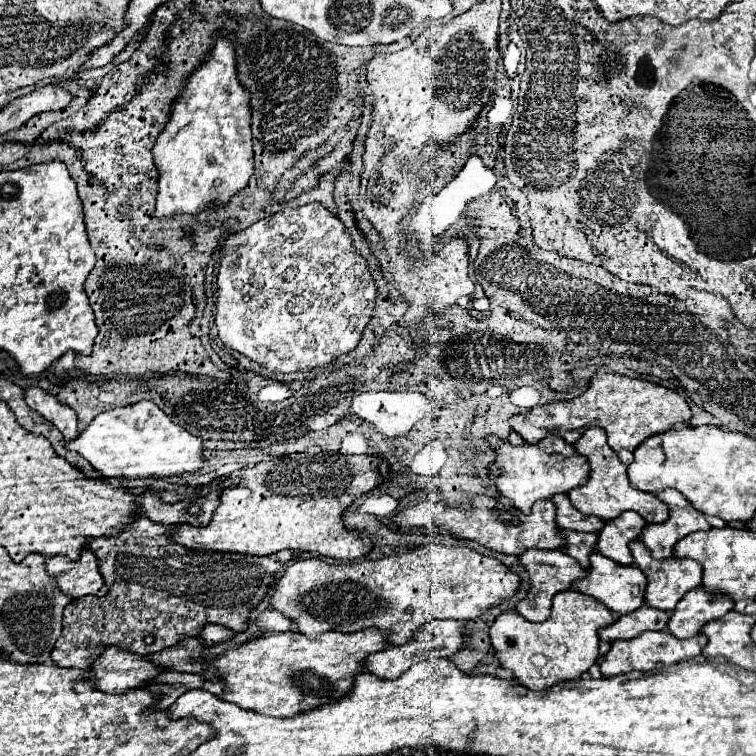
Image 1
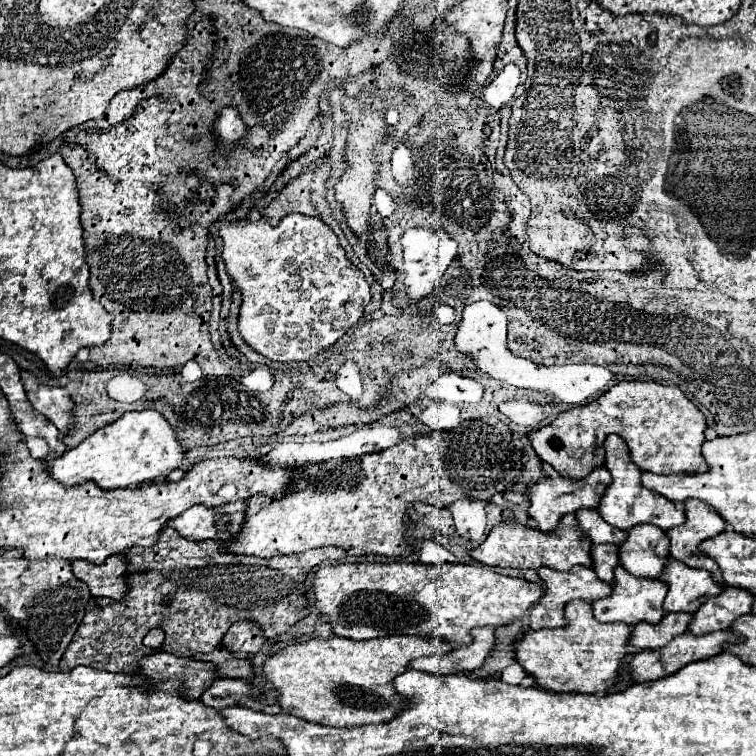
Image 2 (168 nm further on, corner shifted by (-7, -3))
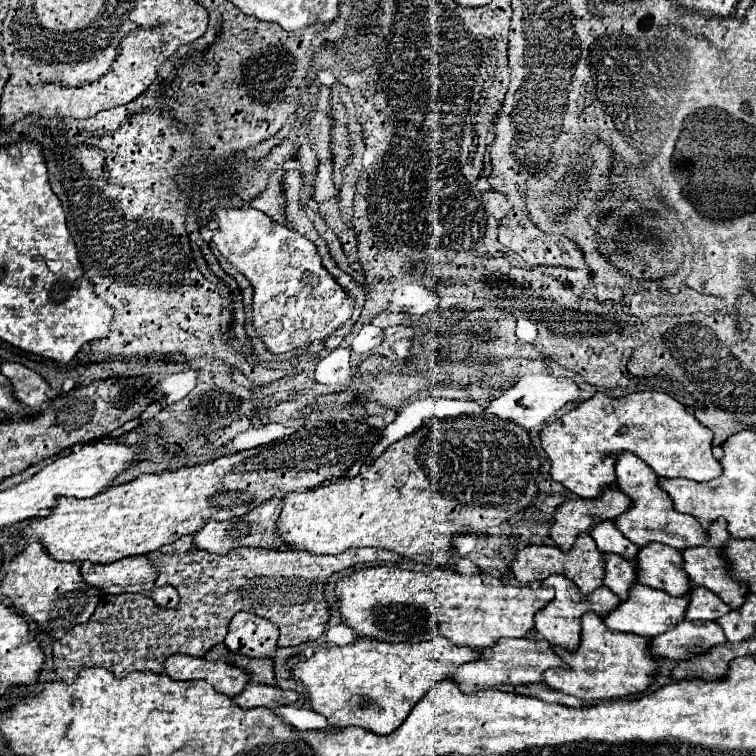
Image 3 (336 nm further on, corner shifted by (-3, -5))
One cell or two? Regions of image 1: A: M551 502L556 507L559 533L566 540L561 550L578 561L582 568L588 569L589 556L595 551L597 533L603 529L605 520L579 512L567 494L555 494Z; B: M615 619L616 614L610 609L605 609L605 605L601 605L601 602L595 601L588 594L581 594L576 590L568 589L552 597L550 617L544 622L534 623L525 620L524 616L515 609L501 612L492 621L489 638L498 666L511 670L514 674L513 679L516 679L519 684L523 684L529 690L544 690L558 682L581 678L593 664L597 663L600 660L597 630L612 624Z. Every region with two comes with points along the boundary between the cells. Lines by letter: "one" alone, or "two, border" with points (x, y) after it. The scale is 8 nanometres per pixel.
A: two, border (559, 529), (578, 531), (596, 533)
B: one

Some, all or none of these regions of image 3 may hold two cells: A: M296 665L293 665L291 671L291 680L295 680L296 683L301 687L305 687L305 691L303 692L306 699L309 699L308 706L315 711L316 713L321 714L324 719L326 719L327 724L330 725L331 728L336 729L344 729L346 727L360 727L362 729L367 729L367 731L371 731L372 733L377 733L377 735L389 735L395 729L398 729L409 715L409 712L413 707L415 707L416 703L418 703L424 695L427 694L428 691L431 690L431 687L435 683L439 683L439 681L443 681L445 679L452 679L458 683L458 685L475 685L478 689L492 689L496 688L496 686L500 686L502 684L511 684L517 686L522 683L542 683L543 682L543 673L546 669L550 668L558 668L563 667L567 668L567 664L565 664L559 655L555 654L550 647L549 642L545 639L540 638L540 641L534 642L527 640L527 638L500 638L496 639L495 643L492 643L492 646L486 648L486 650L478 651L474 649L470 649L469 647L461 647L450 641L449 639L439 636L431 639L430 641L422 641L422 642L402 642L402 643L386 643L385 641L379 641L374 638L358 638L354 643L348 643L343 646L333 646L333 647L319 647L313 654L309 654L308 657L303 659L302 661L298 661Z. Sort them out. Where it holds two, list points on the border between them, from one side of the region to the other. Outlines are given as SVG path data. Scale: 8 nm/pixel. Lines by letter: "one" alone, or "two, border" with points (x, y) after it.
A: two, border (479, 653), (473, 660), (463, 662), (455, 670), (452, 678)

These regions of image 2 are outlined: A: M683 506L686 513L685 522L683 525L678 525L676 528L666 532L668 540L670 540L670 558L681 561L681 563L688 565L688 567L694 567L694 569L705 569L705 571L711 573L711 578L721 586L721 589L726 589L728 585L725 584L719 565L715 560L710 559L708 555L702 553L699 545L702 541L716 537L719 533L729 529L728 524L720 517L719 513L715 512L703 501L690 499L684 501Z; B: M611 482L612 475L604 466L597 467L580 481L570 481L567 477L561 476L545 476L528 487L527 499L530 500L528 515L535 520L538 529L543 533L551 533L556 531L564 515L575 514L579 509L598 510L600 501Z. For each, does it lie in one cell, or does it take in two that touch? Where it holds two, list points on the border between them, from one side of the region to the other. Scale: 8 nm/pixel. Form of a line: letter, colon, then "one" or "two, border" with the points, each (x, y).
A: one
B: one

